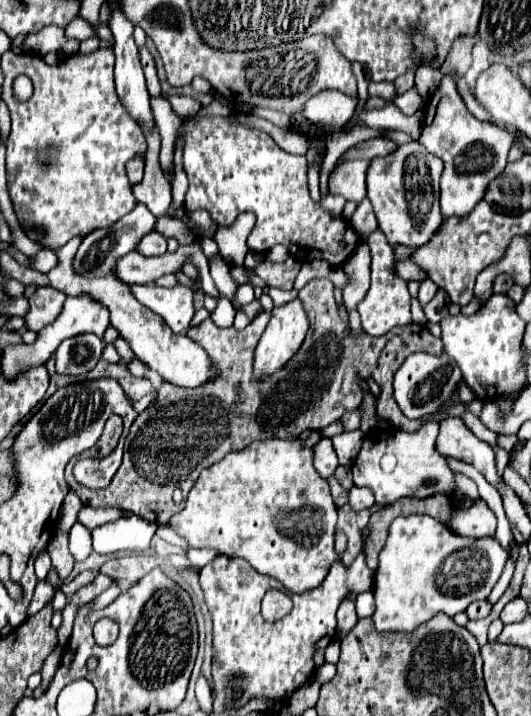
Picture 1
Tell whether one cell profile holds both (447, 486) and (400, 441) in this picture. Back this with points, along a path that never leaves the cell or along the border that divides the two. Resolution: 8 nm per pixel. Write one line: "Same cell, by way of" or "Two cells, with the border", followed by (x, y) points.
Same cell, by way of (421, 468)

